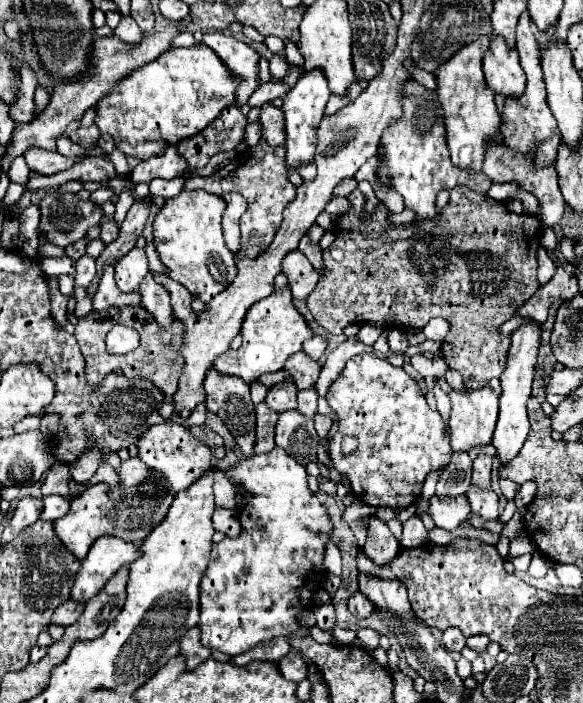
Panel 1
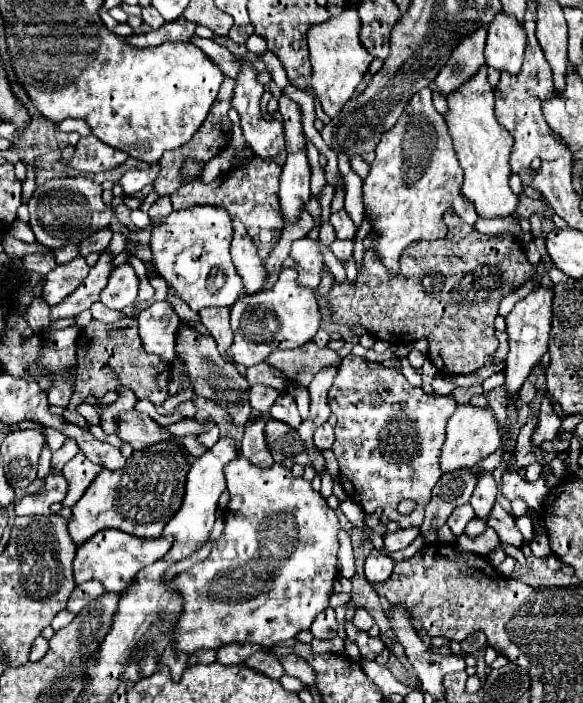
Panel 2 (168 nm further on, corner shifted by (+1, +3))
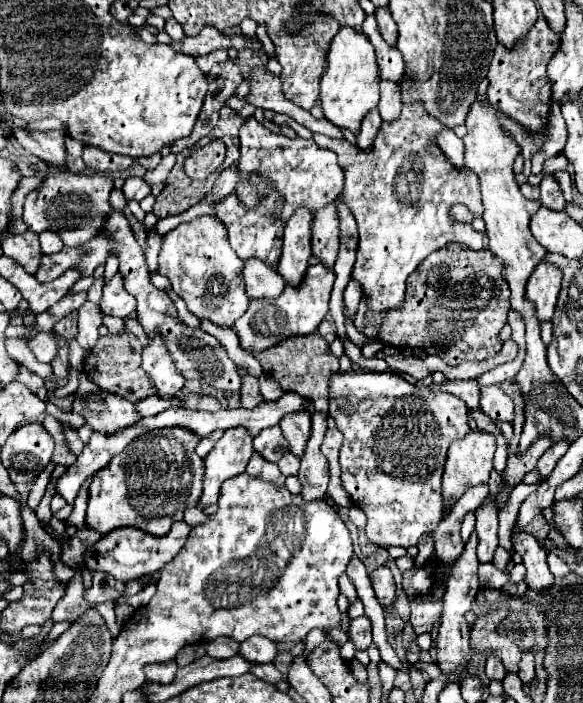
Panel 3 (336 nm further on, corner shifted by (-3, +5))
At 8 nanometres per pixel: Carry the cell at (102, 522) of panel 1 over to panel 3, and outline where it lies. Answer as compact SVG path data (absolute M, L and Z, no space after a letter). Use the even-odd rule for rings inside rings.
M164 427L152 429L140 437L136 437L128 447L114 455L108 467L100 469L90 483L90 499L86 525L106 535L120 527L136 527L150 535L166 535L174 521L184 517L186 507L196 507L202 495L202 479L204 479L204 461L196 455L196 445L200 437L186 427Z

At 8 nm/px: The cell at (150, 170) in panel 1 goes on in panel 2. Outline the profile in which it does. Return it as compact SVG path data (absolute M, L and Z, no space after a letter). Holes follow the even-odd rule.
M158 163L150 165L148 169L130 169L122 175L120 185L122 185L124 193L138 193L158 177L158 171L160 171Z

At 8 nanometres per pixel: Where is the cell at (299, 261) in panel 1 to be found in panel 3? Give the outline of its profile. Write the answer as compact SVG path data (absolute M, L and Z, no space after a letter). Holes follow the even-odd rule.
M336 201L322 207L314 215L312 223L312 253L328 267L334 267L340 247L340 229L338 229L338 209Z

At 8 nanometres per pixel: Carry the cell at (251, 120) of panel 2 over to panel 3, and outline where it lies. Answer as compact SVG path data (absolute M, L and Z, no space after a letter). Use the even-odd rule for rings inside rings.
M248 117L244 127L240 129L240 161L238 161L240 179L234 187L236 199L244 205L246 211L256 211L266 193L258 193L258 187L248 181L252 173L264 177L270 181L272 189L282 195L284 203L280 209L272 213L272 217L280 219L282 225L288 223L288 219L294 215L296 209L306 207L310 213L316 213L324 205L332 203L344 185L344 173L340 171L340 165L336 163L336 155L332 151L318 147L312 139L288 139L284 135L274 135L270 129L266 129L262 123L258 123L254 117Z

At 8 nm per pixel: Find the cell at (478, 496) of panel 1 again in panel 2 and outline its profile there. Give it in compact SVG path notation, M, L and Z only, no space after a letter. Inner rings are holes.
M494 503L490 515L486 517L486 523L488 523L488 527L492 527L492 529L498 533L498 537L502 539L502 543L512 543L512 545L516 545L516 547L520 547L520 545L524 543L524 537L522 537L522 533L518 531L512 515L506 513L506 511L500 507L500 503Z

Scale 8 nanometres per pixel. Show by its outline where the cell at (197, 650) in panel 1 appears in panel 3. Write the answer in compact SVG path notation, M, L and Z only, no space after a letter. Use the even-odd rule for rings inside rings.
M168 661L168 663L154 663L152 667L146 667L146 677L150 681L158 681L158 683L170 683L176 675L176 661Z

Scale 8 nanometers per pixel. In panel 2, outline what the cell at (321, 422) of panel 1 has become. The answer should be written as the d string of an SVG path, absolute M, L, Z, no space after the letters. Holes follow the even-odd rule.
M324 423L316 429L314 433L314 443L316 447L322 451L322 449L330 449L332 443L334 443L334 427L330 423Z

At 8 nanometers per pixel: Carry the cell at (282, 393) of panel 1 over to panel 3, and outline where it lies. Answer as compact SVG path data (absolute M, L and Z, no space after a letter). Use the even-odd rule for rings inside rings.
M296 411L296 415L286 415L280 421L280 429L290 445L290 453L294 453L298 459L304 457L306 443L310 439L310 413L308 411Z

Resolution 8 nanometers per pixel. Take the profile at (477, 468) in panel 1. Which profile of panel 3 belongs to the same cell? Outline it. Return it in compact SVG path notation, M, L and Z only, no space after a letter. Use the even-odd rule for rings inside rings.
M484 501L476 509L476 533L478 533L478 561L492 563L494 551L498 547L498 517L492 501Z

